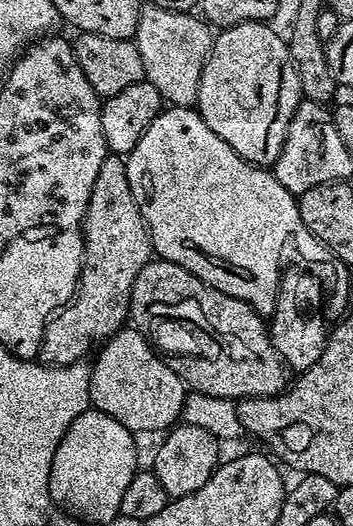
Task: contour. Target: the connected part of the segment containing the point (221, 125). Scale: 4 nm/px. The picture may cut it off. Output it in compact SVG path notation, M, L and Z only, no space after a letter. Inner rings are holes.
M247 20L215 33L212 49L202 66L194 105L206 126L210 126L234 154L267 169L271 169L282 154L294 110L298 110L302 99L298 70L294 70L288 41L272 26L268 22Z

